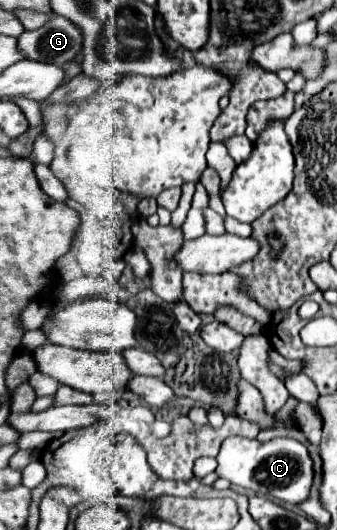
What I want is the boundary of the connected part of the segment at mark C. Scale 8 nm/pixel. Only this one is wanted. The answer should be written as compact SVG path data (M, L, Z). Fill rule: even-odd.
M230 436L222 442L218 460L218 476L230 480L236 486L248 488L260 496L274 496L290 504L302 504L310 498L310 488L314 480L314 468L308 448L294 438L272 438L268 442L258 442L256 438Z

